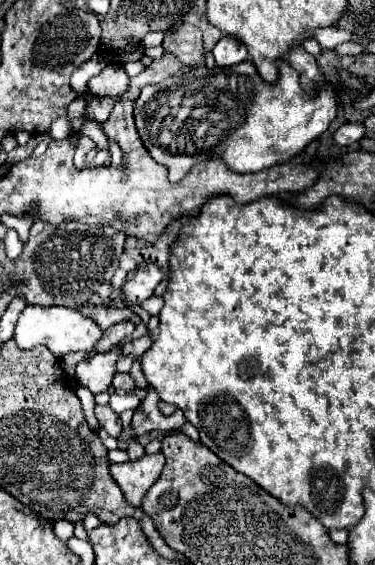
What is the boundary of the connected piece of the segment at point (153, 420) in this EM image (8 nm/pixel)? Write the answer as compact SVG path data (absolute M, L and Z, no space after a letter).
M153 388L147 392L145 400L141 402L139 410L135 410L131 426L133 426L133 436L141 436L151 430L159 432L173 432L185 424L185 416L179 414L179 410L173 416L163 416L159 412L159 396Z

